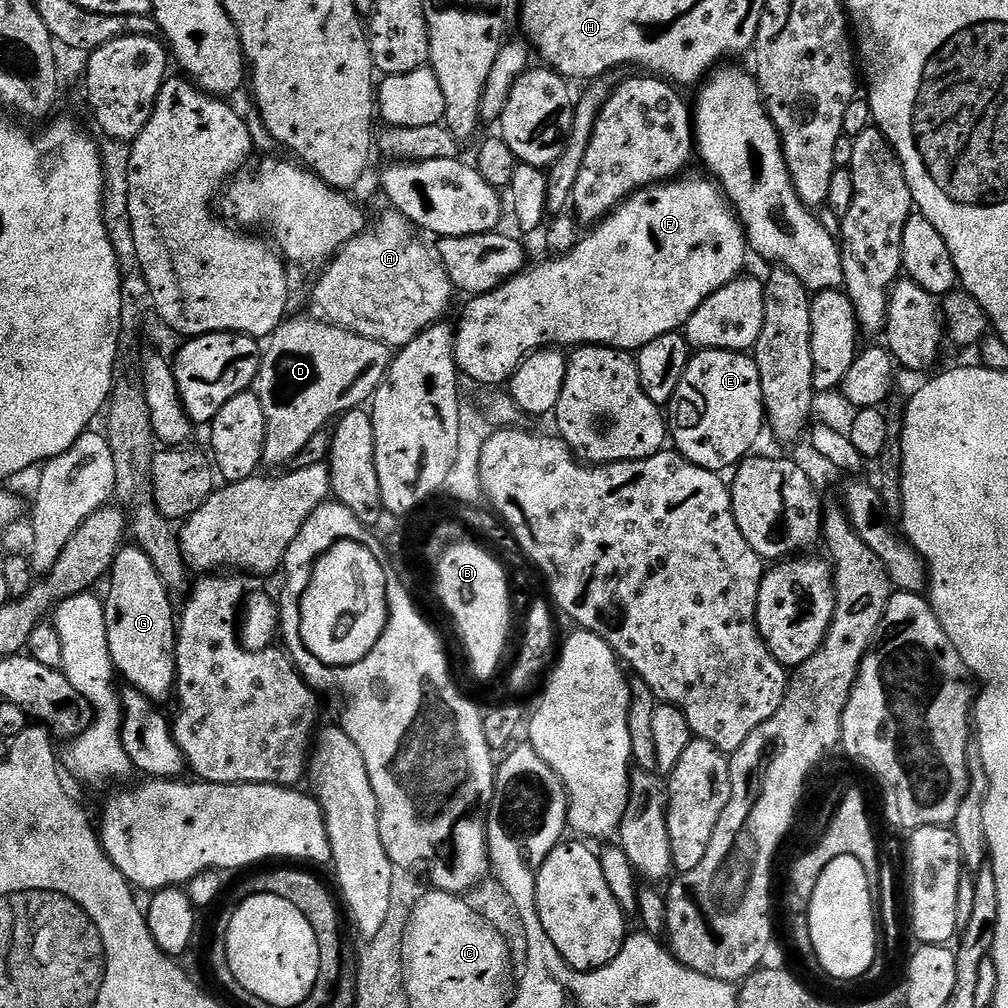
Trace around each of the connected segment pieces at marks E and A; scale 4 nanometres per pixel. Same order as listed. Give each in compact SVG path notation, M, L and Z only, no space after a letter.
M710 348L707 350L700 350L695 353L689 359L686 366L686 374L682 374L682 382L678 382L678 390L674 390L674 398L672 403L667 405L666 408L666 424L670 429L670 440L674 443L675 451L679 452L681 456L685 456L690 463L694 466L702 466L706 470L711 472L719 472L721 474L735 469L736 465L741 460L745 459L753 451L752 448L760 440L760 431L765 431L766 428L766 413L764 411L764 395L762 394L762 382L760 381L760 375L758 374L758 366L755 359L751 355L742 352L727 352L721 348Z
M388 210L373 228L365 227L323 269L312 292L311 319L377 340L393 350L404 348L424 328L441 323L454 287L437 253L416 235L414 225L395 210Z

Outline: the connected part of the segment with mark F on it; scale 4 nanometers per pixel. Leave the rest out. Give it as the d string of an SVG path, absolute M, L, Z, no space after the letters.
M689 174L681 175L679 178L673 178L663 184L650 184L646 188L640 189L639 192L632 193L623 204L618 205L618 207L613 211L609 212L603 220L599 221L591 229L592 232L581 238L577 245L574 246L572 250L565 253L564 255L557 255L555 258L548 258L550 260L544 260L541 264L536 264L533 266L525 267L523 271L517 273L516 276L510 277L507 281L497 286L496 289L490 290L488 293L482 293L480 295L473 295L468 301L469 304L465 306L464 313L460 316L460 324L455 325L455 335L456 335L456 362L459 371L469 376L476 384L500 384L496 386L504 386L509 383L512 379L512 375L520 371L520 364L527 356L532 355L534 352L539 352L541 348L546 348L549 346L564 346L560 344L572 344L571 346L587 346L589 344L598 344L605 348L619 348L621 350L639 350L642 346L646 346L650 342L654 342L654 338L662 338L662 334L670 334L671 332L680 332L681 329L687 325L688 319L694 314L694 310L698 310L698 306L702 306L702 302L706 302L706 298L710 298L710 294L717 292L722 286L726 286L731 280L735 280L737 276L741 275L745 271L744 263L747 262L748 256L750 257L750 245L748 243L748 237L744 234L744 225L741 224L739 216L734 211L731 204L728 203L728 197L724 195L719 184L716 183L715 179L709 178L707 175L704 176L688 176Z

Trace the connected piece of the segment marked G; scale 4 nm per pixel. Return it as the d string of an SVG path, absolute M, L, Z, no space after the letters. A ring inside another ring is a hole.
M135 546L120 549L107 584L104 613L112 667L124 675L125 685L138 689L153 702L161 702L170 696L176 682L178 612L172 609L173 597L158 578L154 562Z

